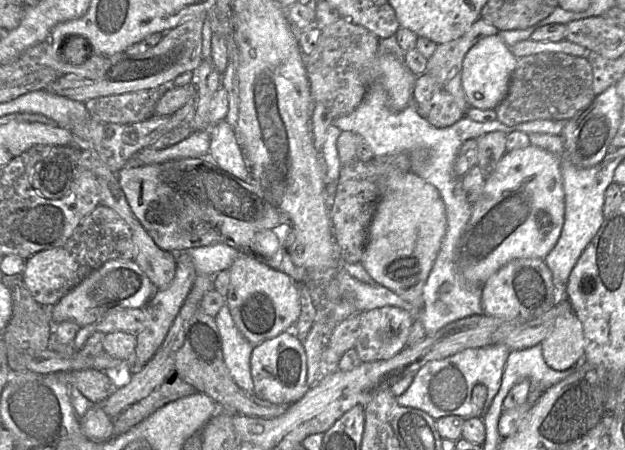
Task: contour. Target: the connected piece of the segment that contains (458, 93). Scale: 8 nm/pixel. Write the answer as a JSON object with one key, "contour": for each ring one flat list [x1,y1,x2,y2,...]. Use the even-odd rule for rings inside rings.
{"contour":[[478,18,461,37,444,44,438,44,427,60,424,73,434,78,443,90,448,92,465,115,471,107,462,88,462,63,466,53,480,40,499,31,485,20]]}

